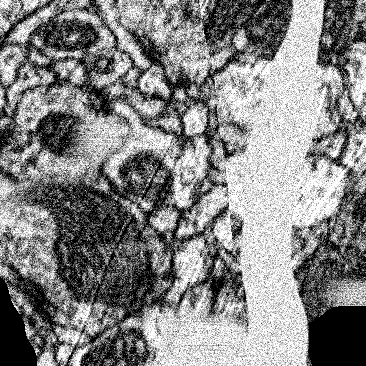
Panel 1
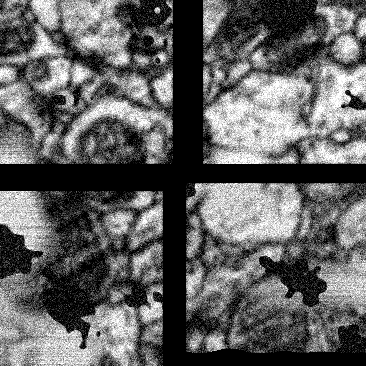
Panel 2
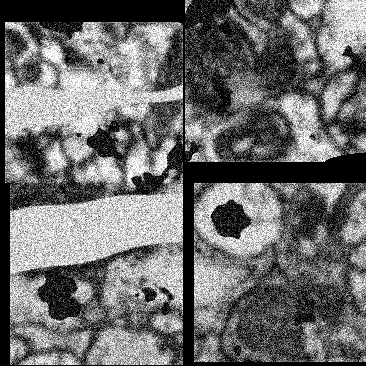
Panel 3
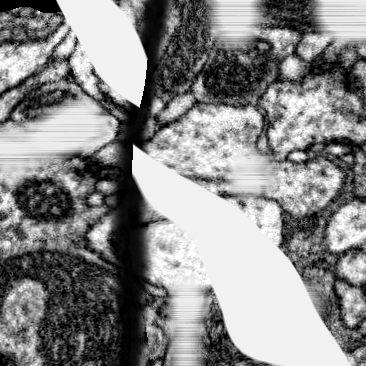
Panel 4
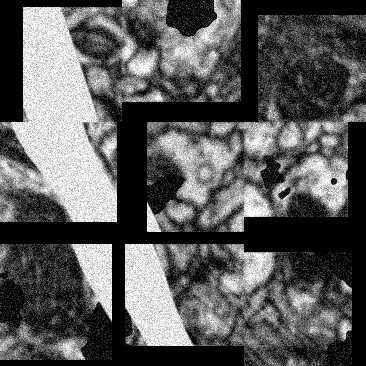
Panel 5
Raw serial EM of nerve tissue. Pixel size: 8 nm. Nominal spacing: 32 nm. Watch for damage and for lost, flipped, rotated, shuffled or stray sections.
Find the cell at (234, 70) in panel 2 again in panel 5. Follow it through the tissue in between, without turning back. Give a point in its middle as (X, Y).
(236, 96)

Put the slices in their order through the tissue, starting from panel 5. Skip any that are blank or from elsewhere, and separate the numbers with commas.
5, 3, 1, 4, 2

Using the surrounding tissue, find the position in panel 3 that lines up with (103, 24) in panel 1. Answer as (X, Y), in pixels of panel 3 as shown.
(27, 33)

